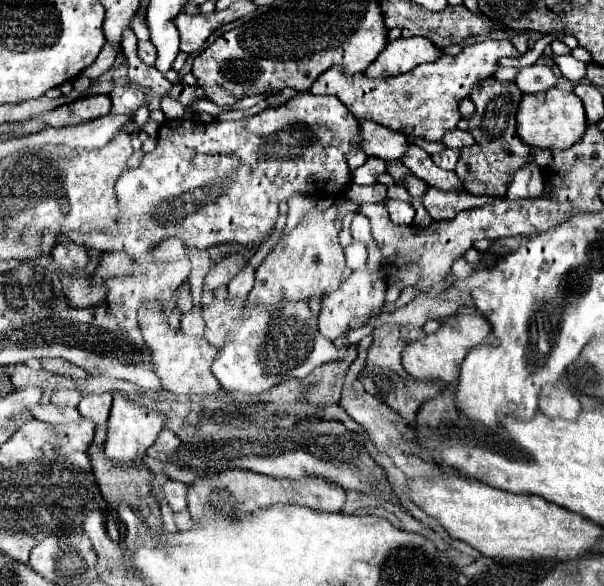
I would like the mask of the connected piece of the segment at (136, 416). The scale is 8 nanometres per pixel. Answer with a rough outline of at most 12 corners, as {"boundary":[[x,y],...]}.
{"boundary":[[113,400],[107,458],[133,462],[157,440],[165,414]]}

